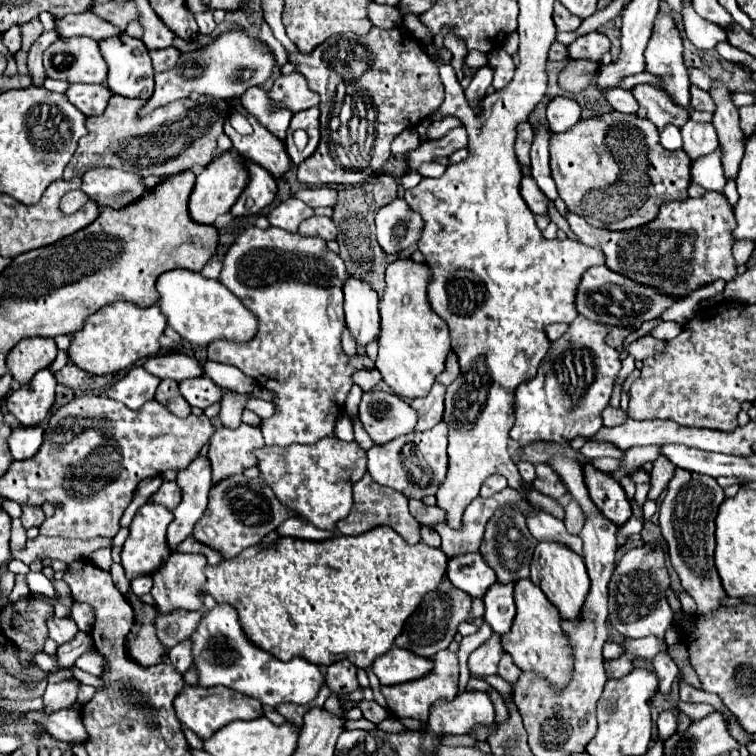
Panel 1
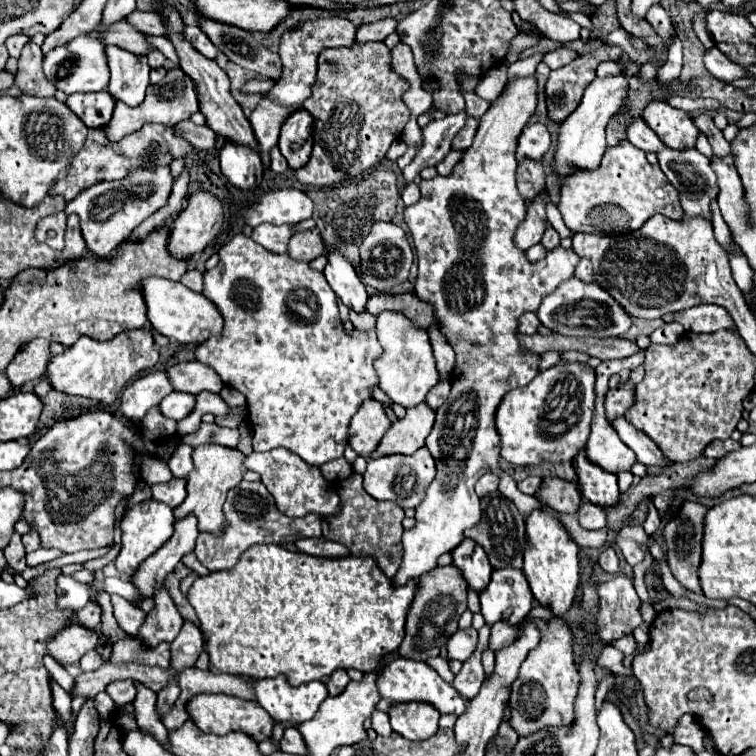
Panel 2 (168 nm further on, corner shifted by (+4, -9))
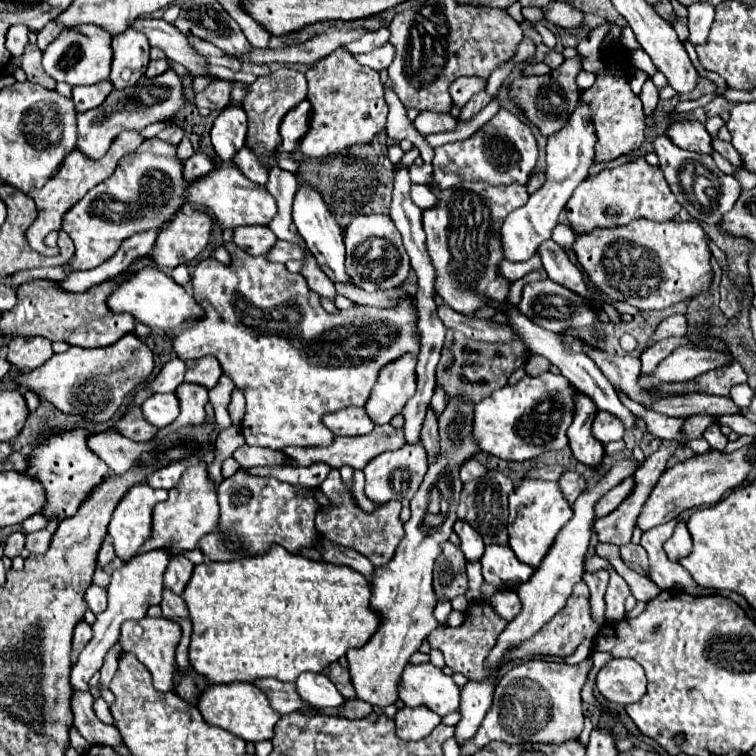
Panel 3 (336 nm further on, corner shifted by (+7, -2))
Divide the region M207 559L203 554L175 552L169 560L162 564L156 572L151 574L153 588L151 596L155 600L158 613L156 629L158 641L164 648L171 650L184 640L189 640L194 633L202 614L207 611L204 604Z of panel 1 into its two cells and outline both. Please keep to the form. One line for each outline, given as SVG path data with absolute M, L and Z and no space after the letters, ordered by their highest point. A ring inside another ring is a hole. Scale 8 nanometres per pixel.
M175 552L169 560L162 564L156 572L151 574L153 588L151 596L155 600L155 608L158 614L172 611L207 611L204 604L207 559L203 554Z
M183 610L158 614L158 619L156 619L158 641L164 648L171 650L180 642L189 640L202 614L202 611Z

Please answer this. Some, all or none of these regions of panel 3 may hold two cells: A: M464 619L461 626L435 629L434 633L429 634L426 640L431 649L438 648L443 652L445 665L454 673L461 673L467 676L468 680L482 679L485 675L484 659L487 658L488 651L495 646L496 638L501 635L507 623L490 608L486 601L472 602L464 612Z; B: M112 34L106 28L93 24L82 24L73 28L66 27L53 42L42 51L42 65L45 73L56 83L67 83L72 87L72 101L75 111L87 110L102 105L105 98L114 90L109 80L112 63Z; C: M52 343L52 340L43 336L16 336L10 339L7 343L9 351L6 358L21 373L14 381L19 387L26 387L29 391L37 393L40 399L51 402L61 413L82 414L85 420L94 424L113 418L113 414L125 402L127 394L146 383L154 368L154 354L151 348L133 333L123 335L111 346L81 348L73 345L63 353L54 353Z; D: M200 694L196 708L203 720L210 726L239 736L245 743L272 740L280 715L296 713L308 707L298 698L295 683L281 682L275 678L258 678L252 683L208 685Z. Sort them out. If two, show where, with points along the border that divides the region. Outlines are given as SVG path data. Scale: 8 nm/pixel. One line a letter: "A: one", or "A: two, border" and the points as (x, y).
A: one
B: two, border (108, 79), (103, 79), (91, 85), (76, 85), (72, 87)
C: two, border (54, 353), (37, 367), (21, 373)
D: two, border (251, 685), (254, 685), (267, 698), (269, 705), (280, 714)

